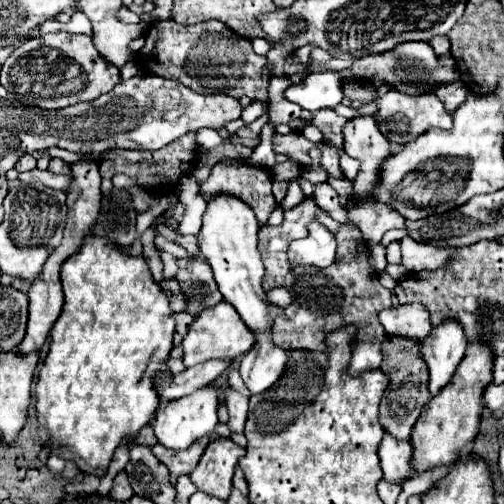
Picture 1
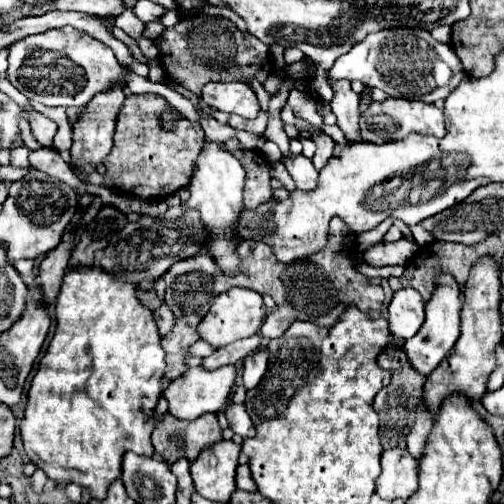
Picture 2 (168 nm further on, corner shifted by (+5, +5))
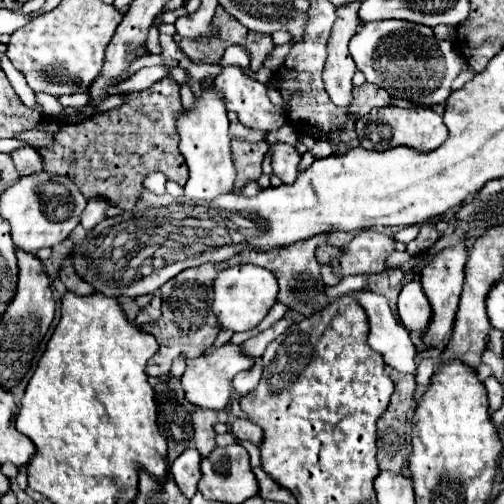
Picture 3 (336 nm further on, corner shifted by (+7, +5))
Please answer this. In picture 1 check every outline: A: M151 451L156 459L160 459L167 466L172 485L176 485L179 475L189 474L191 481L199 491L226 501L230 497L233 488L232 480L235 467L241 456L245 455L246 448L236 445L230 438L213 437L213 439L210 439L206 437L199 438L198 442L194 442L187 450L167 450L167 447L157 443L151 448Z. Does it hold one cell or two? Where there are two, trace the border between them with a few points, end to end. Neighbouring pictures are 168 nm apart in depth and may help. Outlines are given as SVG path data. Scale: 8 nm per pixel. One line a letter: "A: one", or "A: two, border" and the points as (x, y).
A: two, border (211, 439), (200, 455), (198, 463), (189, 474)

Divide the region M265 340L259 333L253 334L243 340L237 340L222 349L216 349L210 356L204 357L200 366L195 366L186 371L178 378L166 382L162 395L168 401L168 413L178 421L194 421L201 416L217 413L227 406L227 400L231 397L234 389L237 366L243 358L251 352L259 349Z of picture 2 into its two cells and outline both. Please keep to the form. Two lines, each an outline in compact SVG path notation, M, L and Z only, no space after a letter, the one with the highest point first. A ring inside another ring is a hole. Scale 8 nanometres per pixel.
M259 333L253 334L222 349L216 349L210 356L204 357L200 366L203 370L212 371L226 365L240 365L243 358L259 349L264 342L265 340Z
M226 365L212 371L203 370L201 366L186 369L182 375L166 382L164 386L161 396L168 401L168 413L178 421L194 421L225 409L232 395L231 390L234 389L237 369L236 365Z

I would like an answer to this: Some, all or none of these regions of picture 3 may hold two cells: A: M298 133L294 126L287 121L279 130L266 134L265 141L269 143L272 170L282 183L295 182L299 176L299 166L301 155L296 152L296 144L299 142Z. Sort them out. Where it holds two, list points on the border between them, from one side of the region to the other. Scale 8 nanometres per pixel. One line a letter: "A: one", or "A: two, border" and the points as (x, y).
A: two, border (269, 144), (275, 141), (284, 141), (293, 147)

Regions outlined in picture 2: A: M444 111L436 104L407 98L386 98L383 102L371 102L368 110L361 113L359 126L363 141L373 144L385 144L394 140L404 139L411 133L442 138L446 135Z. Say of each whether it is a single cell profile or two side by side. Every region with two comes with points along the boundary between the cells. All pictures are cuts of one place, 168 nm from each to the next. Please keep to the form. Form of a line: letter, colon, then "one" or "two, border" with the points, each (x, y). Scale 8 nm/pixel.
A: one

